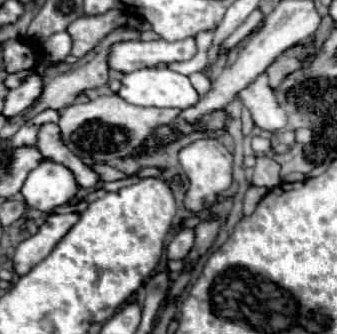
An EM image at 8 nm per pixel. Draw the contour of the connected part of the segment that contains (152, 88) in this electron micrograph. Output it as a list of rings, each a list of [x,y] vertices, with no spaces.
[[[168,66],[144,68],[124,74],[118,96],[136,106],[178,110],[186,110],[198,102],[198,92],[190,84],[188,76],[178,74]]]

